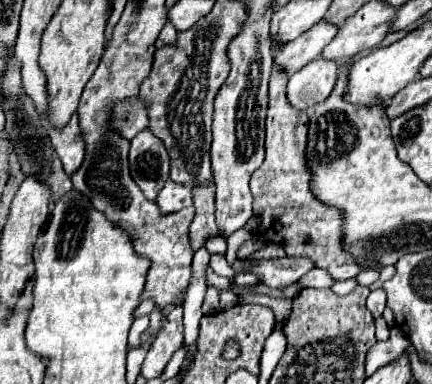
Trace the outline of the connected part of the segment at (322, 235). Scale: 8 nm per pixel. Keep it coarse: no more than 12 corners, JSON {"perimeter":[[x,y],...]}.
{"perimeter":[[273,66],[265,162],[251,176],[259,234],[335,280],[361,266],[343,214],[311,194],[309,114]]}

